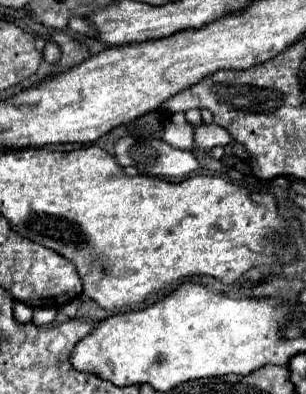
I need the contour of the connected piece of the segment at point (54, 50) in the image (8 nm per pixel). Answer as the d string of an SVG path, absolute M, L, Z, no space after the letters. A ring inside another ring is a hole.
M48 39L48 41L46 41L46 47L44 47L44 51L42 51L42 55L44 55L44 61L48 61L48 63L58 63L62 51L60 51L60 47L58 47L54 41Z

